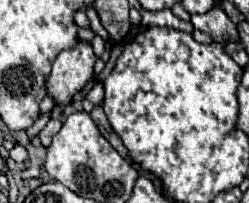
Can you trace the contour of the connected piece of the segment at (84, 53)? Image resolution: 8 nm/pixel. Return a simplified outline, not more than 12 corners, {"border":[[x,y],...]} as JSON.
{"border":[[88,41],[60,51],[46,85],[58,105],[94,77]]}

